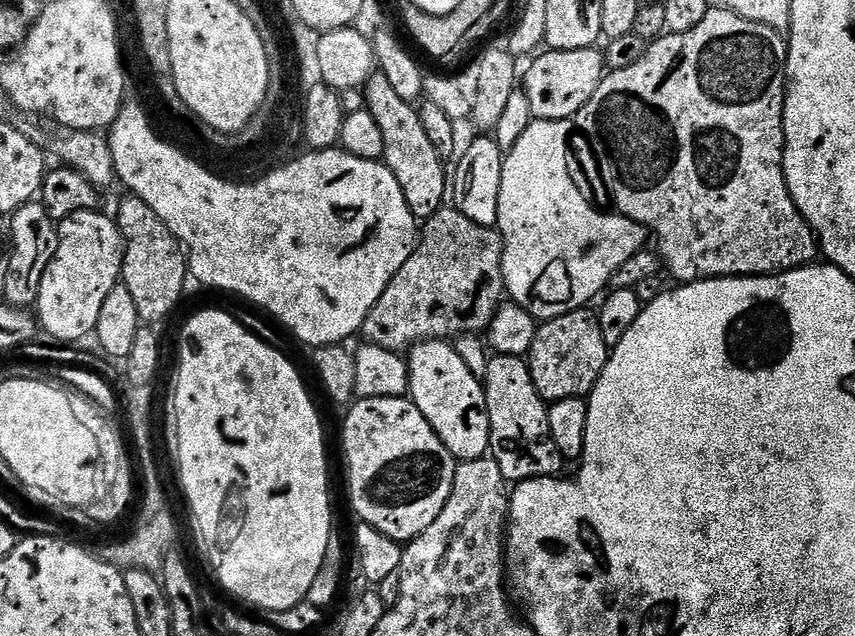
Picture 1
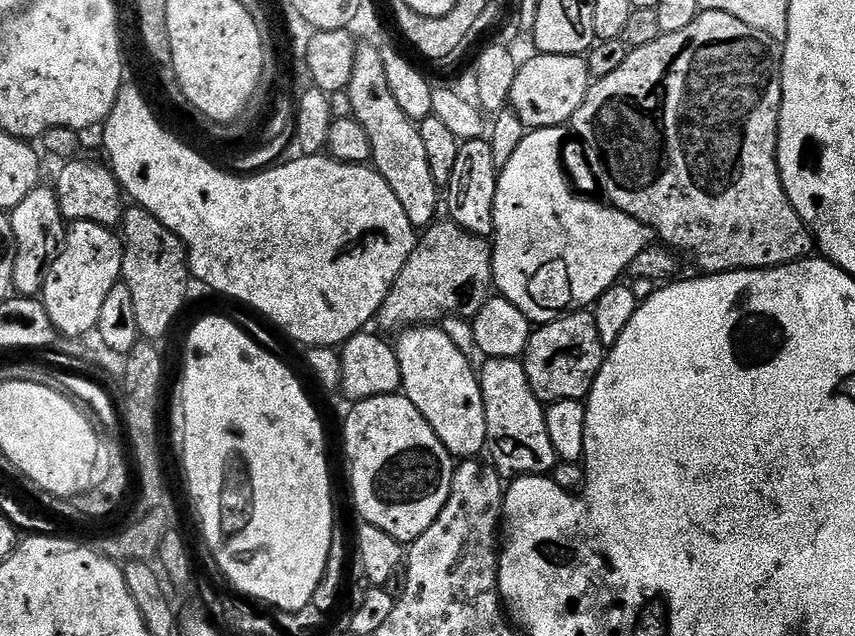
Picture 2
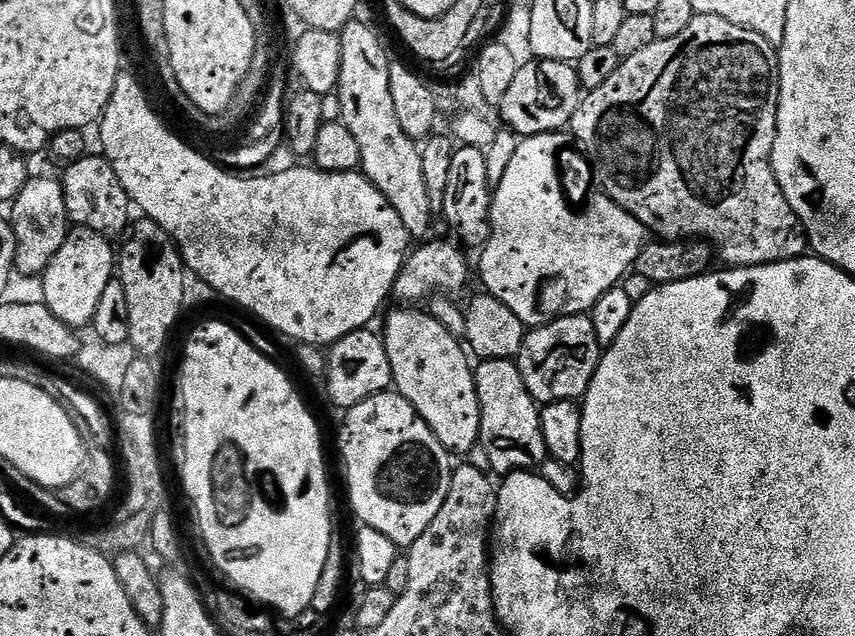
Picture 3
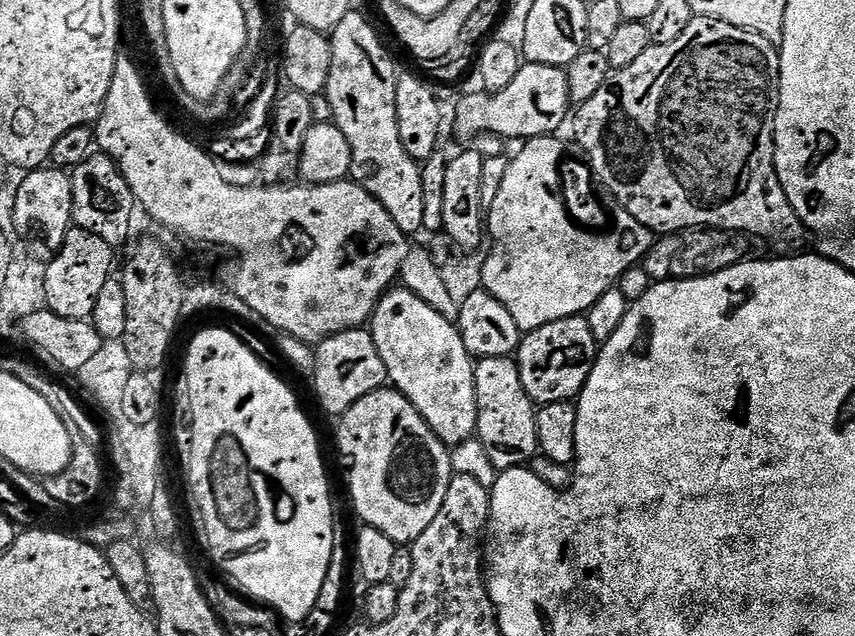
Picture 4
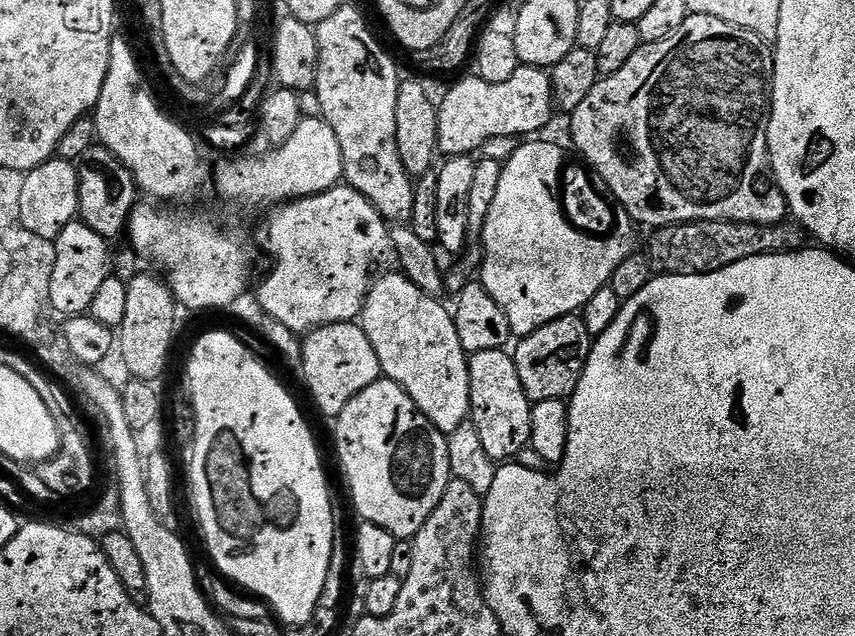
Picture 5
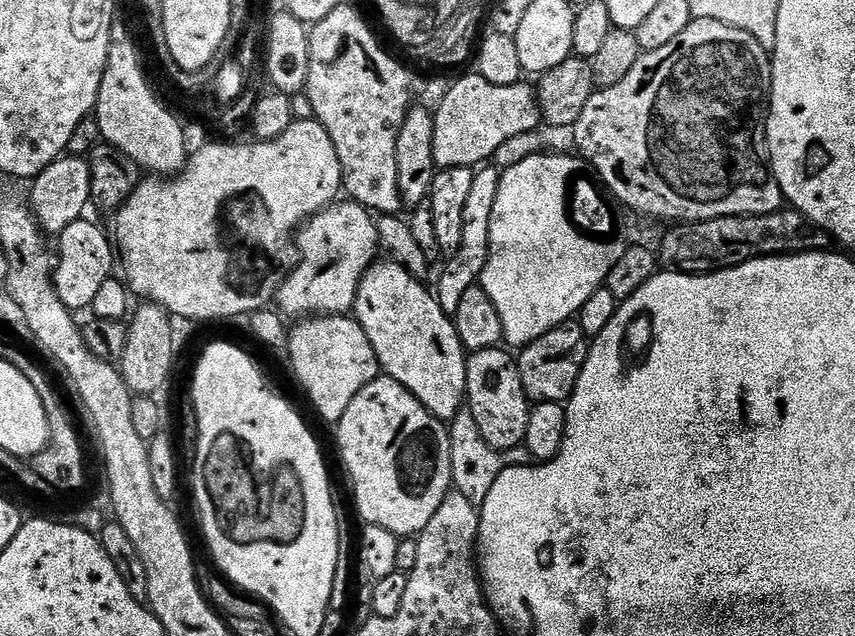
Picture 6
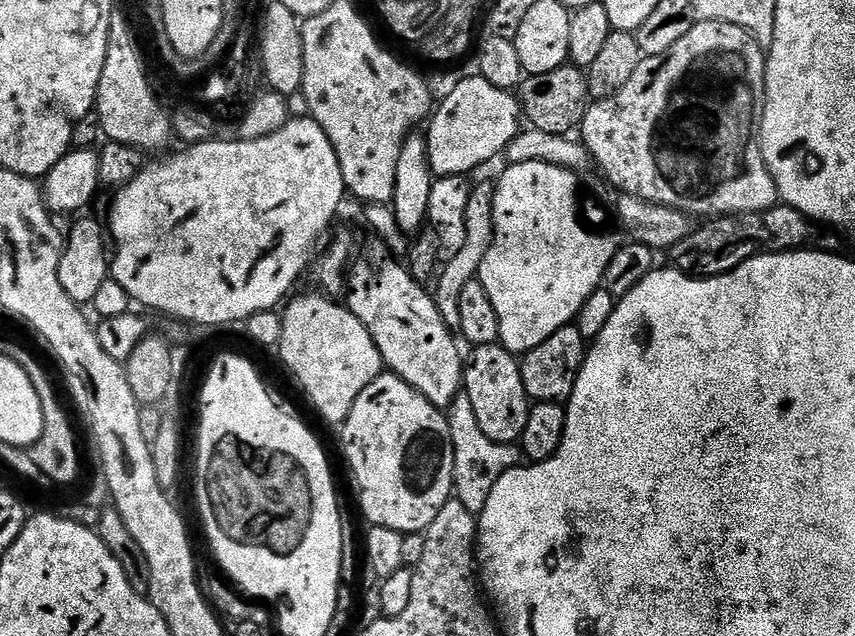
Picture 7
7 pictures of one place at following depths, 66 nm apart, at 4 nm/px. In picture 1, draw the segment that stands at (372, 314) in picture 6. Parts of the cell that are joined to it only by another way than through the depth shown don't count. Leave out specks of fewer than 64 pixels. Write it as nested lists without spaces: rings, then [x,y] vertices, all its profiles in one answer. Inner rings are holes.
[[[426,340],[423,344],[413,344],[407,353],[408,361],[408,391],[413,404],[418,406],[418,410],[426,418],[426,422],[438,434],[438,438],[446,446],[446,450],[450,450],[450,454],[456,457],[457,461],[478,460],[481,456],[487,456],[490,452],[490,418],[488,417],[488,407],[486,406],[486,394],[484,393],[484,385],[481,377],[470,374],[470,366],[466,366],[466,362],[462,362],[462,358],[458,358],[455,347],[451,343],[443,340]]]

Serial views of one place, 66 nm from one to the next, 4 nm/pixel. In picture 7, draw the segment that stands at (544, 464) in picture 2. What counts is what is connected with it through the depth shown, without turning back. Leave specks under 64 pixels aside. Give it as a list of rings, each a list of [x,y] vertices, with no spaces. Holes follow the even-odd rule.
[[[499,342],[473,347],[466,356],[463,395],[470,398],[474,406],[474,418],[482,426],[482,434],[496,444],[516,444],[526,430],[526,418],[530,401],[526,386],[522,382],[520,360],[504,349]]]

